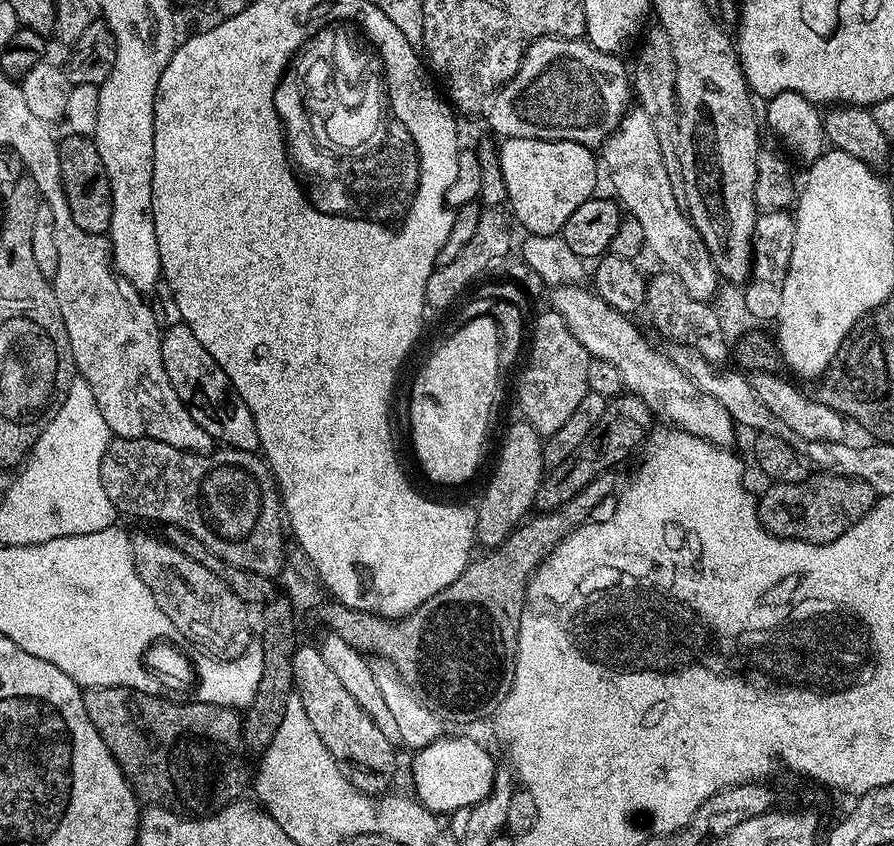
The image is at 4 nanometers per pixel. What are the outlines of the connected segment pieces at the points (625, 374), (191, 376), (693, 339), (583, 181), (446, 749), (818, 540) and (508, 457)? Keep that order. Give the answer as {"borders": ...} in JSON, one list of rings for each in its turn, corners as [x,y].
{"borders":[[[[556,286],[551,289],[552,304],[551,307],[566,322],[568,329],[578,338],[578,342],[582,342],[582,346],[586,346],[589,356],[597,360],[605,360],[611,362],[617,367],[618,372],[622,374],[625,389],[631,395],[640,396],[646,406],[657,417],[660,416],[669,425],[675,426],[681,432],[689,432],[692,436],[702,438],[711,444],[717,444],[720,448],[731,449],[732,443],[736,440],[736,432],[738,433],[738,425],[732,420],[730,410],[726,410],[726,406],[722,406],[722,402],[718,402],[718,398],[714,398],[710,394],[706,394],[706,390],[702,390],[692,379],[686,375],[678,366],[674,366],[674,362],[663,351],[659,352],[634,325],[631,324],[629,317],[625,313],[614,310],[604,300],[596,295],[595,291],[584,289],[584,286]]],[[[182,322],[175,323],[169,328],[165,327],[160,338],[162,366],[166,366],[166,378],[170,378],[170,386],[174,386],[180,401],[188,406],[194,422],[210,433],[213,441],[230,448],[256,452],[260,447],[260,439],[250,406],[242,402],[230,378],[226,378],[222,366],[218,366],[218,362],[206,354],[206,346],[194,338],[194,330]]],[[[660,270],[656,277],[648,280],[648,298],[646,313],[652,324],[668,339],[668,342],[685,344],[690,350],[698,350],[702,358],[711,364],[723,365],[724,359],[730,356],[730,340],[724,337],[725,321],[718,318],[711,303],[694,298],[686,286],[672,272]]],[[[510,138],[504,140],[498,148],[500,154],[500,169],[502,170],[502,178],[506,182],[506,190],[508,191],[508,203],[510,205],[511,215],[525,229],[525,233],[533,236],[554,236],[563,229],[564,224],[570,218],[570,214],[574,214],[574,210],[578,210],[578,206],[582,206],[582,202],[592,199],[596,188],[596,164],[598,168],[598,156],[593,149],[582,146],[578,142],[570,142],[569,140],[535,140],[534,138]]],[[[449,734],[441,736],[417,751],[413,757],[415,797],[426,810],[434,814],[470,808],[492,792],[497,763],[470,738]]],[[[812,474],[797,484],[772,482],[767,486],[769,488],[756,500],[762,526],[775,536],[782,536],[786,540],[807,540],[810,544],[826,544],[838,538],[850,530],[850,526],[861,523],[878,501],[875,490],[854,477]]],[[[527,422],[519,423],[509,426],[508,433],[500,444],[500,453],[496,456],[492,477],[484,488],[480,509],[476,512],[476,536],[488,550],[498,547],[533,511],[540,483],[546,475],[544,446],[540,433],[534,431]]]]}

